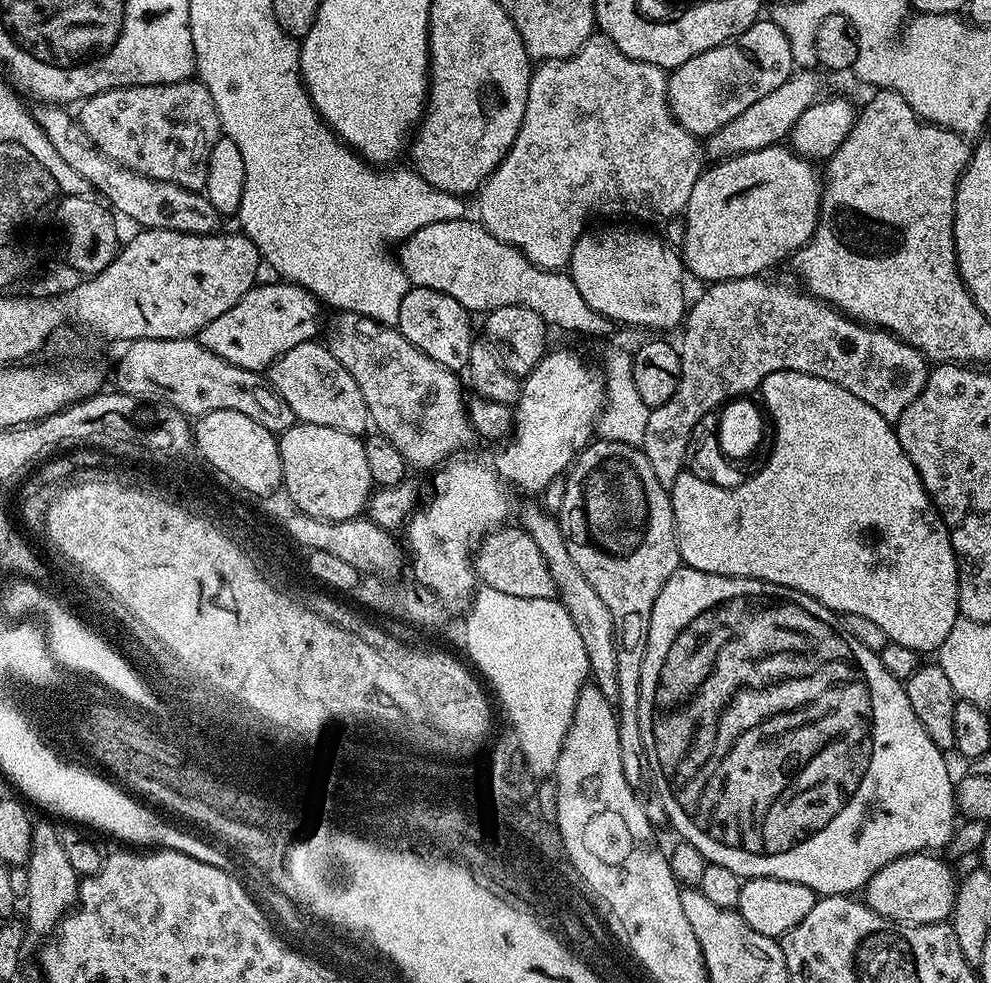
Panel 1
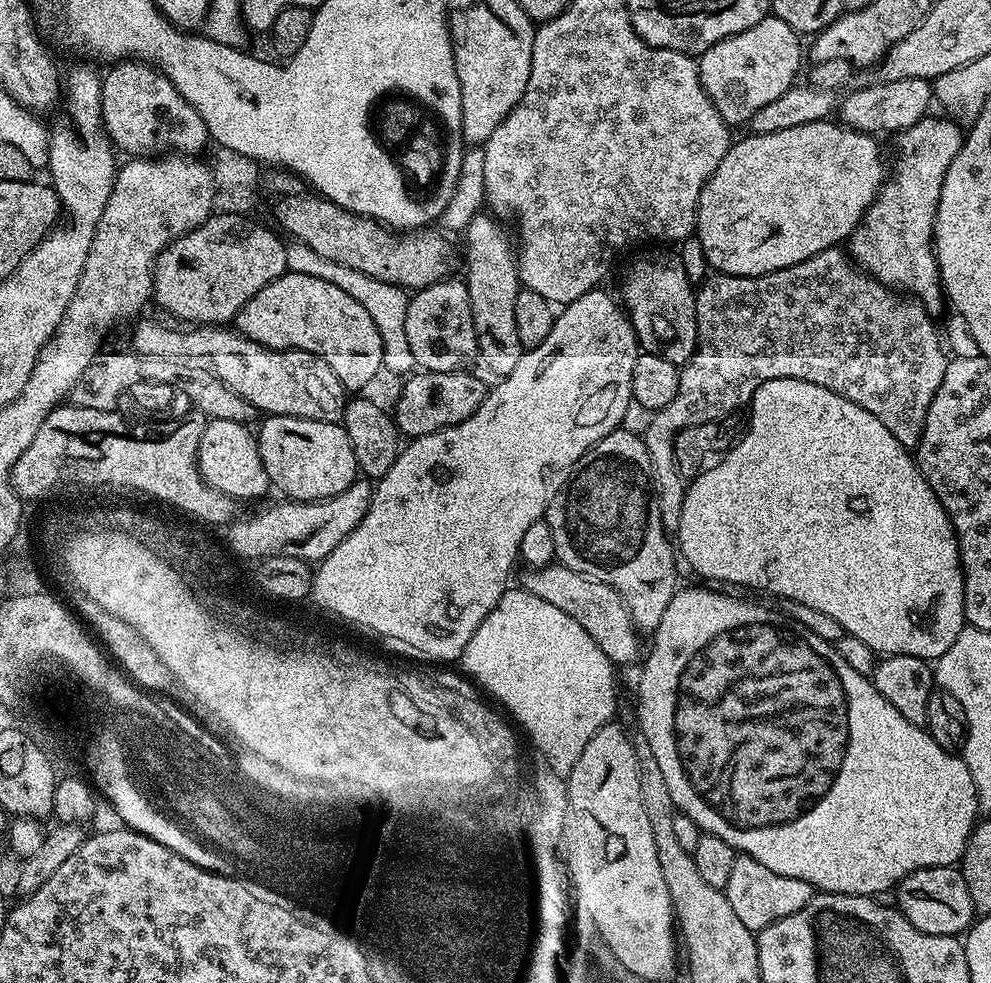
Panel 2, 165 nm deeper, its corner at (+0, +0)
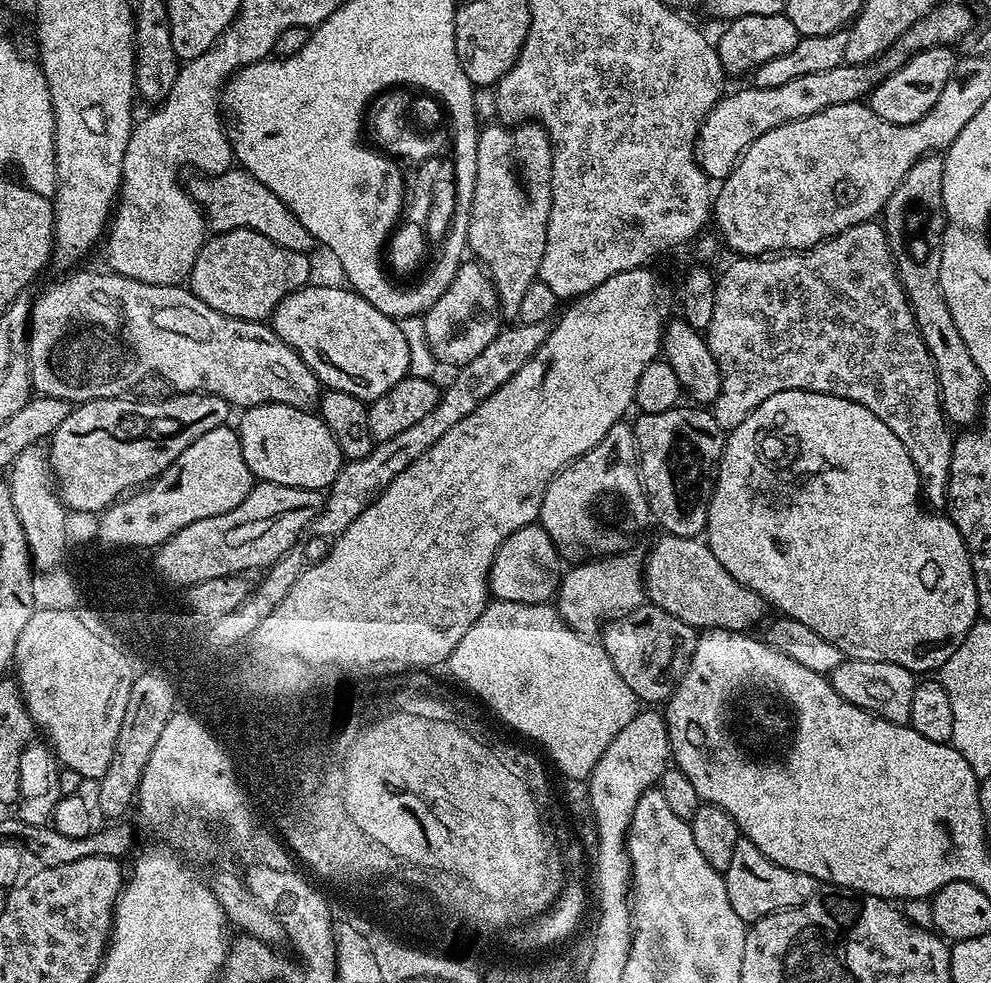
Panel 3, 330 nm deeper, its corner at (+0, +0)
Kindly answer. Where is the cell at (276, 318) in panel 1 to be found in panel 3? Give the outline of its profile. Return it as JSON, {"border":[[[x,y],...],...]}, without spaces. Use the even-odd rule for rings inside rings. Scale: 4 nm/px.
{"border":[[[309,283],[294,290],[278,302],[270,317],[270,327],[278,334],[286,346],[290,346],[310,366],[310,370],[320,380],[325,389],[334,392],[354,394],[365,402],[376,400],[390,386],[402,382],[409,375],[410,346],[406,346],[406,338],[402,338],[399,323],[392,317],[382,314],[382,310],[374,310],[366,298],[362,298],[351,287],[331,288],[328,284]]]}

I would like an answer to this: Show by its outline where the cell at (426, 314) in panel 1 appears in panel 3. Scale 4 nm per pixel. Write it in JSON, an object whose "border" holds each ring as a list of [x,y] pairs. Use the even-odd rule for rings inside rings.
{"border":[[[472,258],[463,261],[458,274],[454,274],[454,282],[450,282],[449,289],[428,308],[423,317],[426,342],[430,342],[430,350],[441,365],[461,366],[477,358],[502,329],[496,288],[484,265]]]}

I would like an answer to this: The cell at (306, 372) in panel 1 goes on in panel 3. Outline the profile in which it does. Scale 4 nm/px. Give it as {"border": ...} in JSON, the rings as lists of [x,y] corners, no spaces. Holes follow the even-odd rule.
{"border":[[[103,270],[104,272],[76,272],[73,271],[71,274],[73,276],[68,276],[65,280],[60,280],[57,284],[52,284],[44,293],[41,294],[37,300],[33,299],[30,304],[30,323],[28,326],[28,375],[32,377],[32,387],[41,396],[53,396],[54,398],[62,398],[63,400],[71,400],[73,402],[83,402],[85,400],[111,400],[113,398],[123,397],[136,383],[139,382],[143,376],[161,376],[168,384],[173,384],[173,389],[176,392],[209,392],[215,396],[221,396],[223,400],[227,402],[230,406],[235,406],[236,404],[240,407],[240,410],[247,410],[258,406],[259,404],[285,404],[286,406],[294,406],[295,408],[307,408],[309,410],[315,409],[319,405],[320,397],[322,395],[322,385],[320,380],[313,374],[310,370],[310,366],[306,366],[306,362],[302,362],[302,358],[294,351],[290,346],[286,346],[286,342],[282,342],[278,338],[278,334],[270,327],[267,323],[258,320],[239,320],[233,316],[227,316],[222,314],[218,310],[210,310],[210,306],[206,306],[206,302],[202,302],[194,295],[187,287],[181,286],[179,284],[167,284],[166,286],[158,286],[157,284],[143,284],[138,282],[134,278],[126,278],[125,276],[118,275],[117,272],[111,270]]]}

